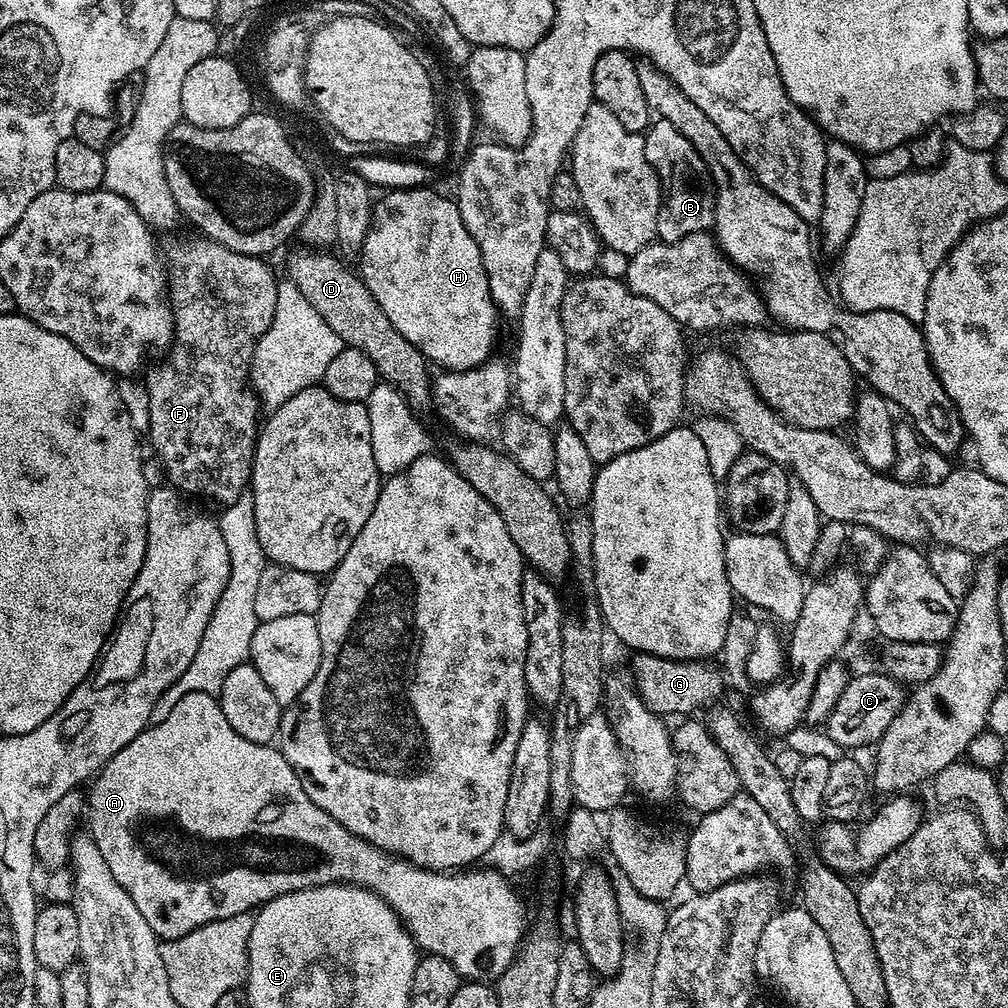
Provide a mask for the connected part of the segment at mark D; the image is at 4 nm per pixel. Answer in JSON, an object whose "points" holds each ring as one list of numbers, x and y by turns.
{"points":[[297,247,297,252,288,256,287,279,322,314,326,326,338,334,345,346,362,350,370,362,374,362,376,375,381,381,393,384,403,394,405,400,413,406,428,404,432,398,433,377,428,377,429,361,398,330,394,330,394,322,386,318,386,310,378,306,374,294,355,271,352,272,343,264,345,261,339,255,331,256,328,250,309,250,307,247]]}

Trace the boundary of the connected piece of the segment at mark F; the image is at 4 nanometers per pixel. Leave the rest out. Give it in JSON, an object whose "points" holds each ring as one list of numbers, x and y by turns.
{"points":[[192,234,185,240,176,240,166,248,166,292,170,297,172,306,172,327,174,329,174,339,167,349,164,361,157,368,149,367,148,372,148,440,152,443,152,448,156,451,156,456,160,459,160,464,164,467,164,472,168,475,167,483,181,494,192,496,205,496,208,500,213,500,219,506,232,504,241,496,245,495,252,478,252,455,256,449,256,438,258,429,262,424,262,405,255,392,252,391,248,383,252,371,252,355,256,349,256,344,260,341,260,336,271,324,276,306,278,304,278,277,272,273,272,268,267,263,267,259,259,256,247,256,241,252,230,250,222,246,216,240,210,240,203,234]]}

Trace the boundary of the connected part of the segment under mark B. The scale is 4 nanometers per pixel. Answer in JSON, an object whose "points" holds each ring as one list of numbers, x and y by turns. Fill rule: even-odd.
{"points":[[653,119,643,133,646,162,660,179,660,209,658,210,657,237,663,243,678,242,688,234,709,231,715,225,716,190,706,170,706,162,698,158,698,150,670,126,668,120]]}

